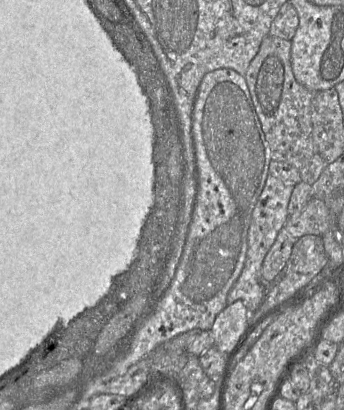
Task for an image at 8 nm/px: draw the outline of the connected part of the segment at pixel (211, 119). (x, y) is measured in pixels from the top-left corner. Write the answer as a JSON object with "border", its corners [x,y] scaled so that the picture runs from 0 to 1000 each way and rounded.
{"border":[[[642,166],[602,178],[578,210],[573,237],[564,256],[561,273],[561,334],[570,371],[570,400],[573,400],[573,432],[576,432],[576,471],[570,478],[570,495],[558,524],[558,539],[552,544],[549,566],[544,576],[541,598],[535,605],[532,622],[526,627],[523,641],[512,659],[506,680],[497,688],[494,700],[485,705],[471,729],[459,739],[456,751],[442,763],[442,768],[424,780],[424,785],[410,795],[398,810],[384,846],[372,866],[343,883],[311,912],[297,910],[273,922],[262,934],[282,934],[288,927],[299,932],[320,932],[323,927],[340,922],[352,912],[363,912],[372,900],[404,883],[413,873],[439,868],[456,849],[465,849],[477,837],[494,832],[512,820],[532,812],[549,810],[564,802],[581,805],[613,805],[616,793],[631,773],[631,768],[663,744],[660,720],[669,705],[677,700],[689,680],[695,678],[715,637],[718,610],[721,610],[721,563],[730,541],[733,515],[770,456],[782,420],[785,395],[791,393],[791,378],[785,368],[782,351],[773,341],[770,327],[762,315],[759,298],[741,268],[741,259],[730,241],[724,215],[709,185],[698,183],[677,168]]]}

